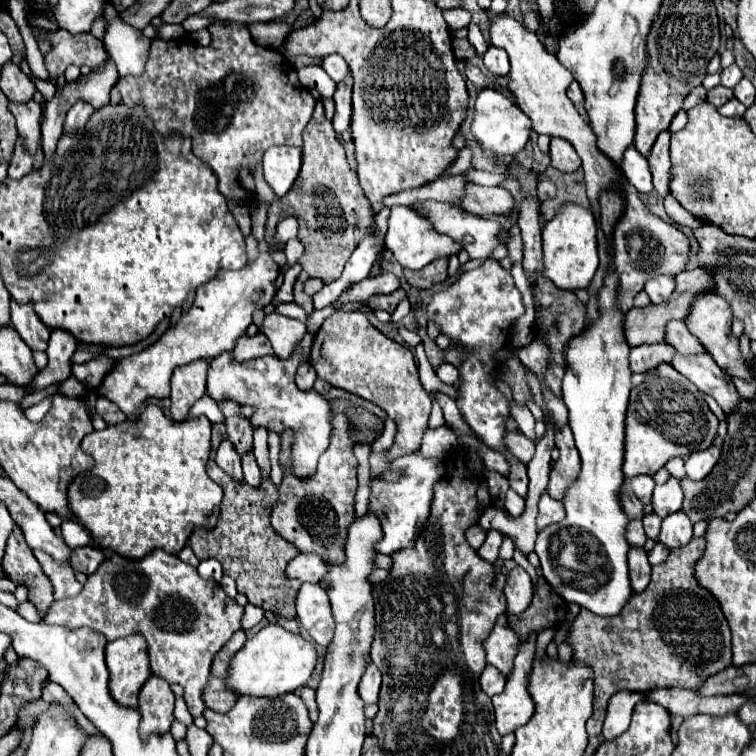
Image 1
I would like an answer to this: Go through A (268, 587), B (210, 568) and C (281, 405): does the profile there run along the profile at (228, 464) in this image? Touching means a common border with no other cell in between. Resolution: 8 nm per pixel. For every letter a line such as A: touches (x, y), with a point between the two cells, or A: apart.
A: touches (226, 473)
B: apart
C: apart

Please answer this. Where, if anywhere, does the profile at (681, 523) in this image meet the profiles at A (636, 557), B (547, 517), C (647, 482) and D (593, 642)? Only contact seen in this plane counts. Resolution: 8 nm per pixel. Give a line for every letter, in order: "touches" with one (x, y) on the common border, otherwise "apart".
A: apart
B: apart
C: apart
D: touches (681, 545)

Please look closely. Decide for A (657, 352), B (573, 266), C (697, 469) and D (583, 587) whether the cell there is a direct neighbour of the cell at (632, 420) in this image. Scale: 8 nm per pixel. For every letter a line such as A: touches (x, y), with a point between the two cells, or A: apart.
A: touches (652, 368)
B: apart
C: touches (699, 450)
D: touches (624, 427)

